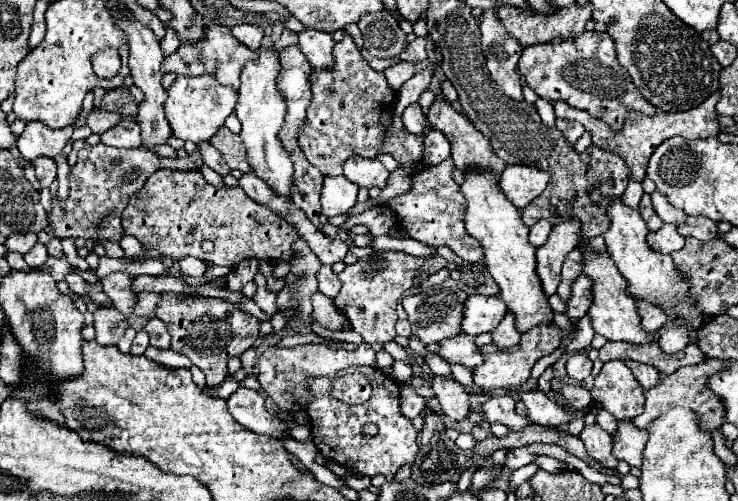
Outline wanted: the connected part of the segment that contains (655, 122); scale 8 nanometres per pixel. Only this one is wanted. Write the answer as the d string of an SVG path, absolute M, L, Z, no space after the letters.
M720 91L710 95L710 99L706 99L706 103L702 103L702 105L690 109L690 111L682 111L682 113L656 113L654 117L630 113L626 123L624 123L624 129L620 133L614 133L604 121L592 117L588 111L578 111L574 107L568 107L566 103L554 103L554 111L556 111L556 117L582 123L586 127L586 131L592 133L592 143L594 145L620 155L626 161L628 169L630 169L630 179L642 181L646 177L646 165L648 165L650 155L666 139L676 137L676 135L686 137L686 139L708 139L708 137L718 135L722 131L720 123L718 123L718 113L716 113L718 99L720 99Z

